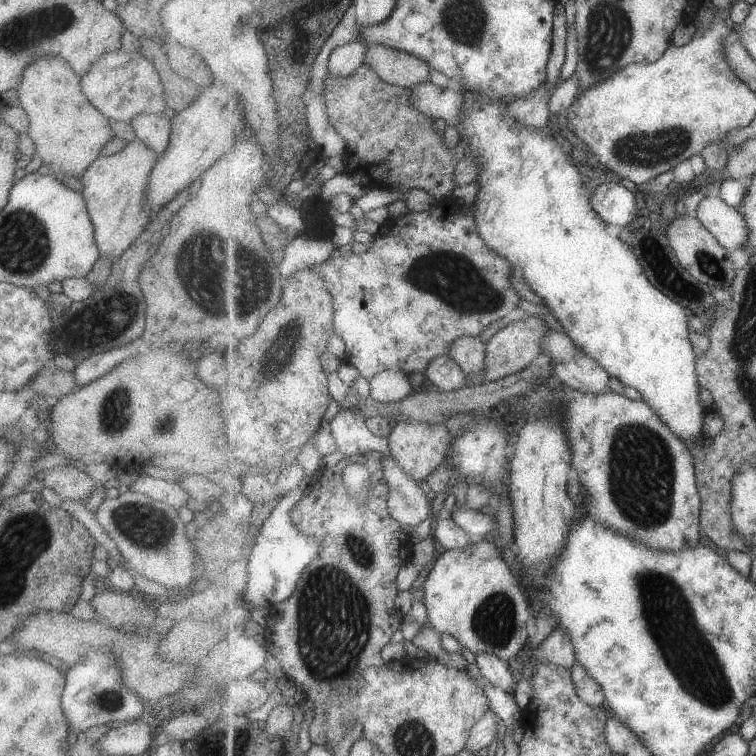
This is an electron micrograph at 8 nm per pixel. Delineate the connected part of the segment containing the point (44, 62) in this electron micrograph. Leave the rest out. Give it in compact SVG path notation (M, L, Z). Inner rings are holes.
M48 56L28 64L16 86L20 106L28 114L28 134L36 146L36 155L42 164L50 166L50 173L60 181L68 176L80 179L86 168L99 157L102 146L115 136L109 118L84 96L80 79L62 56Z

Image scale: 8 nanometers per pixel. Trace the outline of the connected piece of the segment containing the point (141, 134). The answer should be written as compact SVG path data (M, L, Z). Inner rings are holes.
M142 112L130 120L138 139L142 140L154 154L162 154L169 143L171 120L164 114Z

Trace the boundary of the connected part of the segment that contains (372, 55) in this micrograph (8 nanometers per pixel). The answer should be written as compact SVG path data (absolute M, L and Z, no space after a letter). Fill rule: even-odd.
M374 43L369 45L366 61L380 76L393 85L407 89L432 80L432 65L422 56Z

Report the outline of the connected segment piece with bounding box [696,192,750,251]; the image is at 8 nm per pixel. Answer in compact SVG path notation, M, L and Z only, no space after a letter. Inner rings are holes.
M714 192L700 202L696 212L726 248L733 251L744 247L750 236L750 226L742 209L730 206Z

